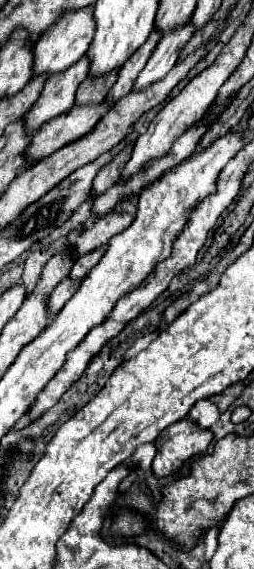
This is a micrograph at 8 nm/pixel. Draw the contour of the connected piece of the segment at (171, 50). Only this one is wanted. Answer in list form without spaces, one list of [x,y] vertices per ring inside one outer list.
[[[186,23],[180,31],[164,35],[160,39],[160,43],[156,45],[152,57],[148,59],[146,67],[138,75],[132,91],[142,91],[144,87],[156,83],[158,79],[164,79],[164,75],[174,67],[174,63],[178,59],[178,53],[184,47],[184,43],[188,43],[188,39],[192,37],[192,31],[194,31],[192,23]]]

